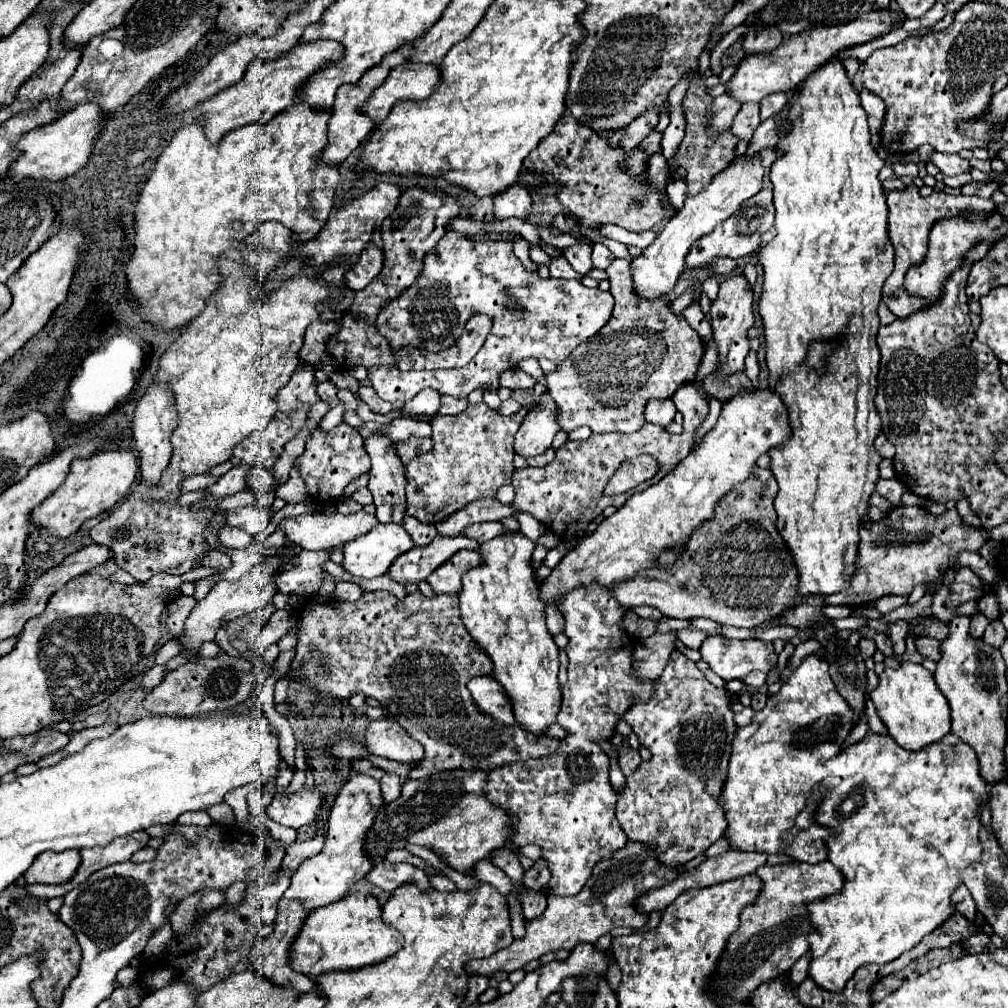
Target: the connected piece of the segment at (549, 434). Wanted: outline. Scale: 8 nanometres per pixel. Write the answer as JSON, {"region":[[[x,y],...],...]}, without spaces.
{"region":[[[543,393],[541,405],[527,413],[515,435],[515,453],[525,459],[545,453],[557,431],[557,407],[553,407],[549,395]]]}

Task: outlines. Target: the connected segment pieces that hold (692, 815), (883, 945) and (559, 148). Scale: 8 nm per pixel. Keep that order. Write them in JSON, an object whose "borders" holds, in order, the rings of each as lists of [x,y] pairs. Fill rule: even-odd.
{"borders":[[[[675,649],[675,651],[671,653],[671,659],[669,659],[667,667],[663,669],[661,677],[657,679],[657,685],[653,687],[651,699],[649,699],[649,701],[643,701],[643,703],[635,703],[633,709],[629,709],[629,711],[623,715],[623,719],[627,721],[627,725],[633,727],[635,735],[639,737],[639,743],[645,745],[645,747],[651,751],[651,759],[645,761],[645,763],[641,763],[639,769],[637,769],[631,777],[625,779],[625,787],[617,791],[617,811],[615,811],[615,813],[617,813],[617,819],[619,819],[619,823],[621,823],[621,827],[623,827],[625,835],[627,835],[627,839],[629,839],[629,841],[645,843],[645,845],[655,853],[655,859],[661,861],[661,863],[667,865],[667,867],[685,865],[687,861],[691,861],[691,859],[695,859],[697,855],[705,853],[707,847],[713,845],[717,839],[721,839],[721,833],[725,833],[725,817],[721,817],[721,809],[717,809],[717,793],[721,793],[721,781],[725,779],[725,769],[727,769],[727,765],[729,765],[729,749],[731,749],[731,741],[733,741],[735,729],[737,729],[737,727],[735,727],[735,721],[733,721],[733,711],[729,709],[729,703],[731,703],[731,699],[735,699],[735,697],[737,697],[737,695],[731,695],[731,693],[725,693],[723,689],[713,687],[713,685],[705,679],[705,675],[697,669],[695,661],[691,661],[689,657],[685,657],[683,651]]],[[[949,733],[945,735],[941,741],[931,743],[927,747],[923,747],[921,751],[907,751],[903,747],[899,747],[889,735],[867,735],[863,741],[849,745],[845,751],[841,751],[837,757],[829,759],[825,763],[827,769],[827,777],[821,783],[821,801],[817,805],[817,813],[815,813],[815,821],[821,827],[827,827],[833,831],[833,835],[827,839],[827,849],[829,849],[829,861],[841,871],[843,875],[843,889],[835,895],[829,895],[825,899],[817,899],[811,901],[807,905],[809,911],[809,919],[811,919],[811,931],[807,935],[809,941],[809,949],[811,949],[811,963],[809,963],[809,977],[821,985],[821,989],[831,991],[831,993],[841,993],[845,989],[845,983],[855,975],[855,971],[863,965],[869,963],[889,963],[893,959],[897,959],[901,953],[913,949],[925,935],[929,935],[931,931],[935,931],[941,923],[945,923],[951,915],[953,915],[953,905],[951,905],[951,895],[957,889],[957,885],[961,883],[961,873],[967,865],[971,865],[973,861],[977,861],[977,857],[981,857],[981,845],[979,845],[979,829],[981,829],[981,821],[979,817],[979,809],[983,805],[985,799],[985,781],[979,775],[979,761],[975,751],[963,743],[957,735]]],[[[563,113],[555,129],[547,137],[543,137],[539,145],[529,153],[529,157],[525,159],[525,169],[541,177],[549,175],[559,179],[559,203],[565,205],[583,227],[599,229],[601,225],[613,223],[625,227],[627,231],[639,233],[659,227],[661,221],[669,221],[669,217],[673,217],[675,213],[675,209],[667,201],[667,193],[643,183],[645,173],[637,177],[637,181],[633,181],[633,177],[625,173],[617,173],[617,149],[611,149],[609,143],[589,127],[577,125],[577,121],[569,117],[569,113]],[[633,199],[641,199],[641,203],[635,203]]]]}

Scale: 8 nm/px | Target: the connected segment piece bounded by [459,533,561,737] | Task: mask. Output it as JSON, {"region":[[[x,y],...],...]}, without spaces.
{"region":[[[507,533],[505,537],[497,537],[493,541],[483,543],[479,549],[483,563],[477,569],[465,573],[463,589],[459,593],[459,607],[463,625],[467,627],[469,635],[493,661],[493,679],[499,681],[507,691],[517,725],[533,733],[535,737],[541,737],[555,723],[555,715],[561,709],[561,687],[557,681],[559,649],[553,641],[553,635],[549,635],[547,631],[543,611],[545,605],[539,599],[539,585],[535,583],[531,569],[533,549],[535,543],[529,541],[523,533]]]}

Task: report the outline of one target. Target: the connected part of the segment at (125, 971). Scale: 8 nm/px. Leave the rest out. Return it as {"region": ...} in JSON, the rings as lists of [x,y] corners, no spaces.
{"region":[[[127,966],[118,972],[116,982],[118,981],[121,986],[129,986],[136,980],[136,978],[137,974],[135,970],[131,966]]]}

